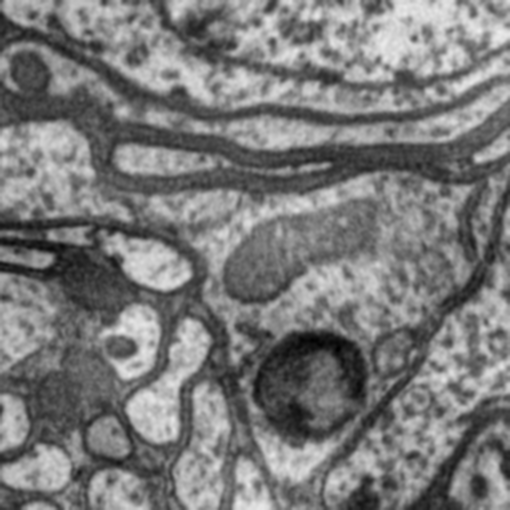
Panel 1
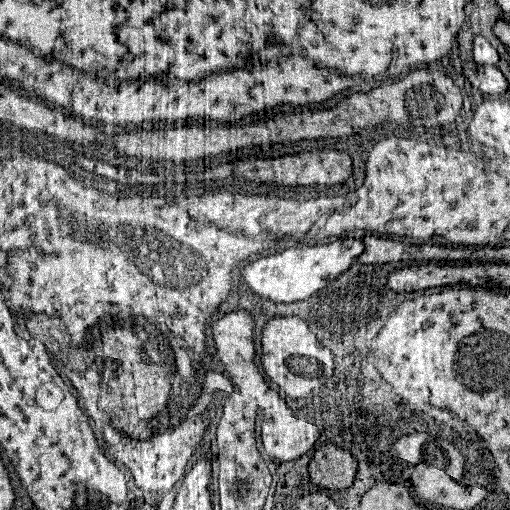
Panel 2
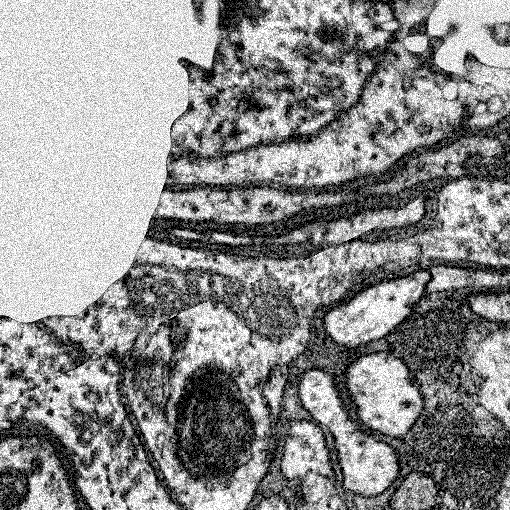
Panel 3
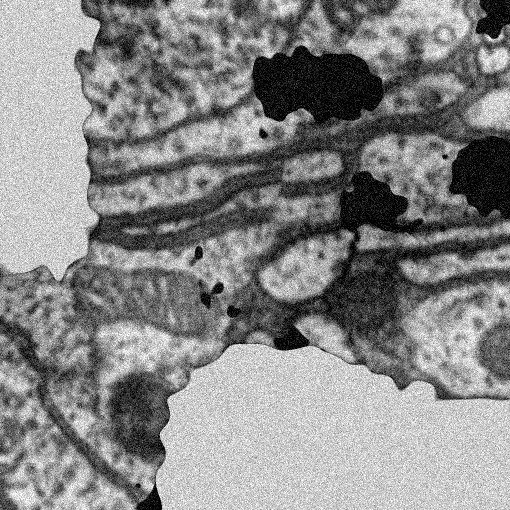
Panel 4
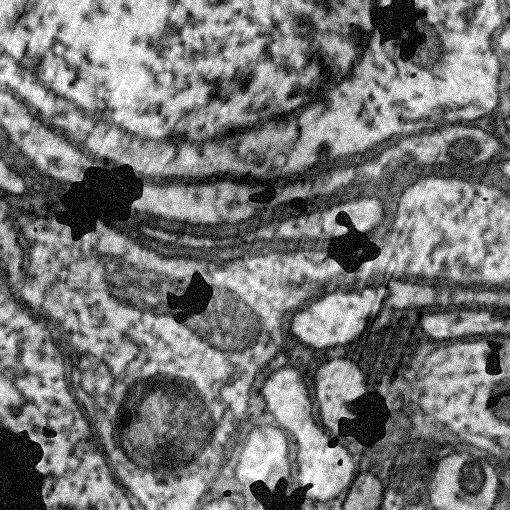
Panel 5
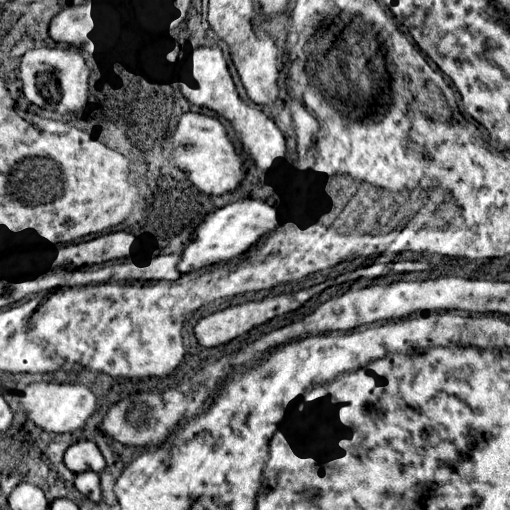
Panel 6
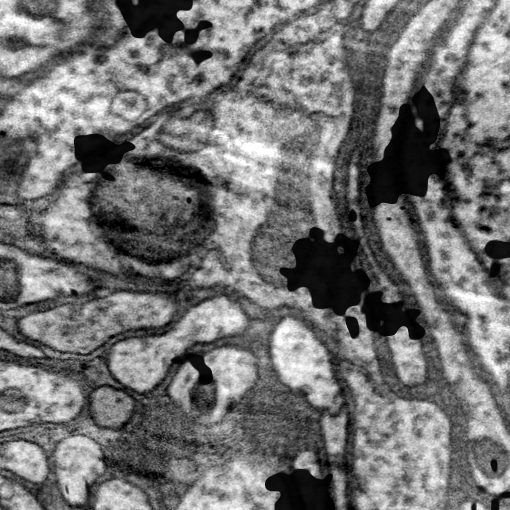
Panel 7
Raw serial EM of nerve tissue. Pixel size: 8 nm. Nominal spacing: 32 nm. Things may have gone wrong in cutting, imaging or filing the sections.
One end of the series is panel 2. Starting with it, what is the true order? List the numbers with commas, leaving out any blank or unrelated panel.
2, 7, 1, 5, 6, 3, 4

